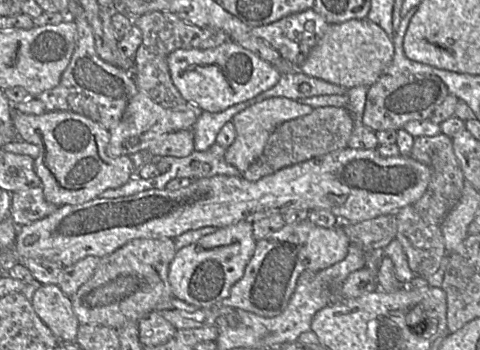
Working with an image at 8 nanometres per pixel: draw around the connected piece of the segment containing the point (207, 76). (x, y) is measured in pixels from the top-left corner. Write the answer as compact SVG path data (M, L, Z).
M231 40L205 50L175 50L168 55L167 63L171 80L183 99L210 113L222 112L258 96L274 87L281 77L272 64Z

